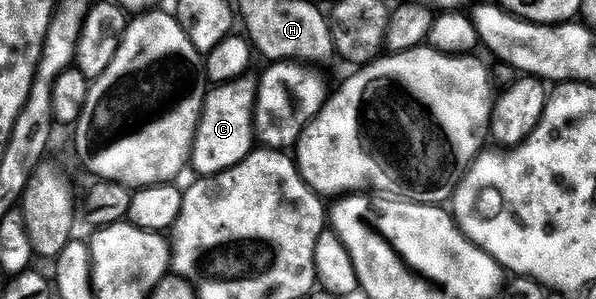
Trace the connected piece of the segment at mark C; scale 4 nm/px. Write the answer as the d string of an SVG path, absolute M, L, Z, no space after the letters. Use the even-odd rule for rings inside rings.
M214 86L211 89L202 104L202 113L194 128L194 141L190 144L190 164L202 178L228 170L252 151L252 108L247 97L245 100L229 92L231 89L226 86Z

